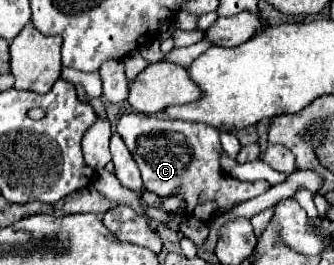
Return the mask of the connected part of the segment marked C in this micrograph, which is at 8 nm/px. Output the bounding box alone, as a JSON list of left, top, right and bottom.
[117,114,271,222]

